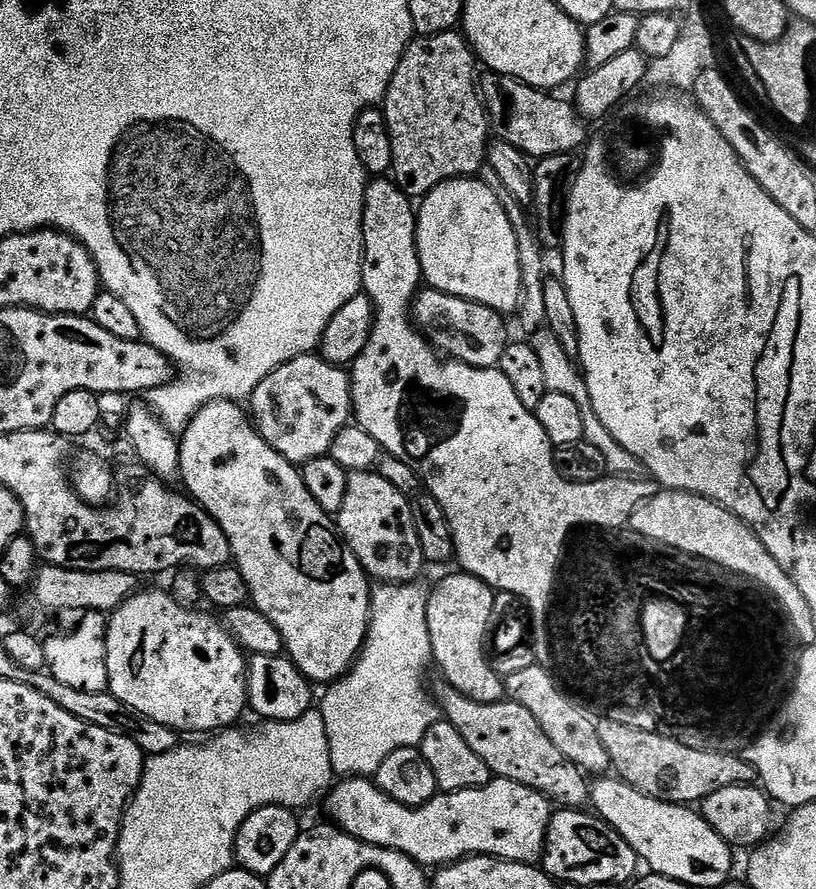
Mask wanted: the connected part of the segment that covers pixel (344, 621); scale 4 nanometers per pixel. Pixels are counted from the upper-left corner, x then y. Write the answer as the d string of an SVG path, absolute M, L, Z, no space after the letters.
M212 400L204 405L202 410L198 410L198 414L194 414L194 418L179 437L179 479L184 480L185 486L183 485L183 487L186 489L187 495L191 496L196 503L201 504L214 518L214 522L218 522L218 526L222 526L226 538L230 538L232 559L235 567L239 568L242 578L245 579L251 603L262 614L266 614L266 618L270 618L270 622L274 622L274 626L282 634L284 652L288 659L294 661L305 678L317 685L327 686L352 671L352 665L356 663L360 651L364 648L368 639L368 623L372 617L373 585L370 583L368 573L358 562L356 555L344 543L333 517L324 512L322 506L318 506L318 502L314 502L314 498L310 498L310 490L306 490L301 469L290 463L286 458L282 458L282 454L278 454L278 450L271 448L256 431L256 425L250 419L249 413L245 409L243 412L240 408L243 407L234 400Z

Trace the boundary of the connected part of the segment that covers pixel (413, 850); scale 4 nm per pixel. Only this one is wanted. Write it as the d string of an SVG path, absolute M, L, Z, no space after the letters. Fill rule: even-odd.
M344 778L339 781L331 789L330 797L332 796L332 816L335 827L342 829L343 832L348 832L354 838L358 838L367 844L373 844L379 848L389 848L395 852L406 854L411 860L416 861L421 866L429 866L428 864L436 864L435 866L443 866L446 864L455 864L458 860L466 860L469 856L494 856L497 860L514 860L517 864L535 865L537 861L543 857L544 843L546 842L546 834L548 833L548 824L552 821L554 811L553 805L550 803L547 796L544 796L538 790L534 790L530 786L522 786L513 780L502 780L494 778L485 786L485 788L471 788L470 790L458 790L457 792L446 792L437 794L430 802L426 802L420 808L411 808L402 802L394 802L394 798L390 798L382 791L376 783L368 778Z

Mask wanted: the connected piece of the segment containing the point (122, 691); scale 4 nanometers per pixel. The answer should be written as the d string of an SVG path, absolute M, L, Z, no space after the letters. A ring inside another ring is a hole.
M171 591L144 592L136 595L107 617L105 634L106 670L109 671L107 691L114 698L134 706L138 714L175 728L177 733L228 730L248 708L248 660L246 653L219 619L195 607L179 605Z

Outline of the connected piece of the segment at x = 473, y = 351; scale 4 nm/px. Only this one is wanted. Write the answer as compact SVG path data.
M424 290L417 295L411 309L414 323L423 332L437 353L447 354L461 364L475 368L494 368L499 365L510 336L504 329L505 317L493 308L482 306L473 300L463 300L445 292Z

